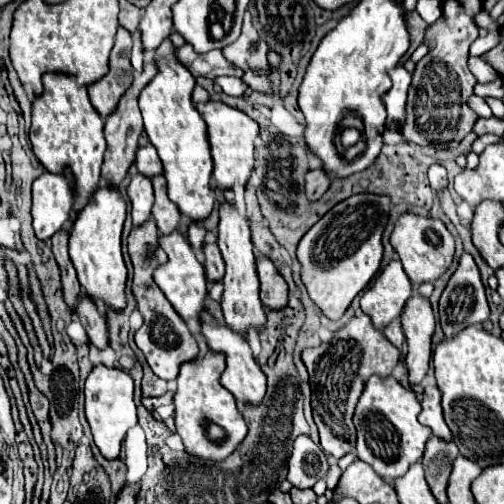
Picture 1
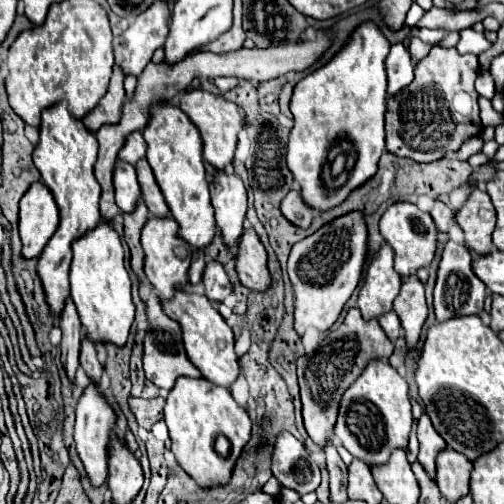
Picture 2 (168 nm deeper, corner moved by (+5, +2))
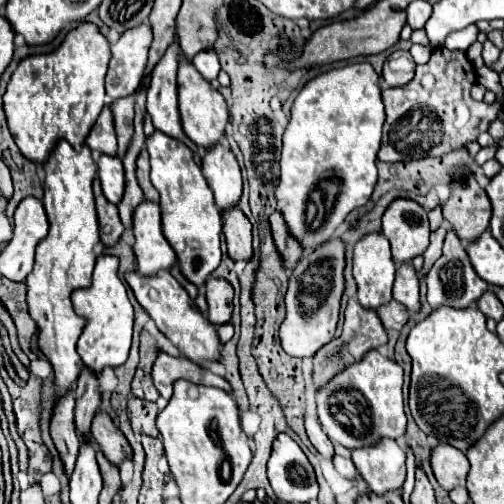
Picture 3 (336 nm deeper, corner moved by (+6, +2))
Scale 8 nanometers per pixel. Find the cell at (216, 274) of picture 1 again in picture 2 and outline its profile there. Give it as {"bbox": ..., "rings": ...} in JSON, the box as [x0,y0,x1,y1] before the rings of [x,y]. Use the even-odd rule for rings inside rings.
{"bbox":[203,262,233,302],"rings":[[[209,262],[205,266],[203,284],[205,284],[205,296],[211,302],[223,302],[233,292],[233,284],[231,284],[223,264],[219,264],[219,262]]]}

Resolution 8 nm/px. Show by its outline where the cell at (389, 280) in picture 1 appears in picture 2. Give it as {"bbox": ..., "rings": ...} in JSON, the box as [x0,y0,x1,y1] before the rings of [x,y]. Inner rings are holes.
{"bbox":[357,242,401,320],"rings":[[[383,242],[379,252],[367,266],[357,306],[365,320],[379,318],[393,308],[393,300],[401,288],[401,276],[393,268],[393,248]]]}

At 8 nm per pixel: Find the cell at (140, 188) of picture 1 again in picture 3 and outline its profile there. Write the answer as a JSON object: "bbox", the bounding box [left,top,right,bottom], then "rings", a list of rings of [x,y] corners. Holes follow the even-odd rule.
{"bbox":[98,154,124,204],"rings":[[[102,154],[98,162],[98,174],[102,180],[102,192],[112,202],[118,204],[124,196],[124,164],[118,156]]]}

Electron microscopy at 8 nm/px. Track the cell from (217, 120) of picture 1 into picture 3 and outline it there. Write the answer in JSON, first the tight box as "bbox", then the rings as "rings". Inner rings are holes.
{"bbox":[178,58,230,150],"rings":[[[182,58],[178,66],[178,104],[180,104],[182,128],[196,146],[208,150],[224,138],[226,124],[230,122],[230,112],[224,96],[216,88],[212,88],[212,84],[206,82],[190,62],[184,62]]]}

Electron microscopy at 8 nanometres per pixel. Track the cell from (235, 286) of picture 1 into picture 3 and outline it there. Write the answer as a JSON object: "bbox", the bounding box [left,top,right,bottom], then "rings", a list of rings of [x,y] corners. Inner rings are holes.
{"bbox":[202,142,242,212],"rings":[[[224,142],[206,152],[202,160],[202,172],[208,186],[214,192],[214,202],[220,212],[238,206],[242,196],[242,176],[240,166],[230,148]]]}

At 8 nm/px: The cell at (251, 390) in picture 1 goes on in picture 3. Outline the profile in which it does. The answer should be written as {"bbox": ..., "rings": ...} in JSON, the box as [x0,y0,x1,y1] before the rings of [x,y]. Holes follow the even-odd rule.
{"bbox":[126,272,222,364],"rings":[[[138,272],[126,274],[126,280],[130,288],[134,290],[136,300],[142,304],[142,308],[150,314],[150,318],[156,322],[160,332],[192,362],[206,364],[206,362],[218,362],[222,358],[222,342],[218,338],[216,326],[204,318],[204,314],[198,310],[196,302],[188,296],[188,292],[178,284],[178,280],[168,272],[160,274],[160,278],[144,278]]]}

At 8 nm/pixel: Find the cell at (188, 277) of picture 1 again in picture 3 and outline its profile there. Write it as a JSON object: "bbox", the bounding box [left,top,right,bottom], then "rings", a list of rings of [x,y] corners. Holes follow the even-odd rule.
{"bbox":[134,202,176,276],"rings":[[[142,202],[134,212],[134,254],[142,276],[156,276],[160,270],[170,270],[176,264],[176,252],[162,234],[160,206]]]}

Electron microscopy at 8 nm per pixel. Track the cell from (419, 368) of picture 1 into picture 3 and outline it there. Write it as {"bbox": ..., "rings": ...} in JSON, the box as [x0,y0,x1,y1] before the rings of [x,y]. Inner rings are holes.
{"bbox":[394,262,420,312],"rings":[[[410,262],[402,264],[396,270],[394,300],[404,304],[410,312],[420,310],[420,280],[418,280],[418,274]]]}

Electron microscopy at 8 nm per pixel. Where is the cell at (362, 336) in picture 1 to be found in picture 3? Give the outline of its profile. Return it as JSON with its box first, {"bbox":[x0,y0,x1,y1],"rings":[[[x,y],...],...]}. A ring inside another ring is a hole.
{"bbox":[312,298,388,390],"rings":[[[350,298],[346,312],[344,312],[344,326],[342,326],[342,336],[330,340],[328,344],[324,344],[316,356],[314,356],[314,370],[312,370],[312,388],[320,390],[322,386],[326,386],[334,376],[338,376],[342,370],[346,370],[348,366],[360,362],[364,358],[364,354],[368,350],[380,348],[388,342],[386,330],[378,318],[378,314],[374,310],[364,310],[358,300]]]}

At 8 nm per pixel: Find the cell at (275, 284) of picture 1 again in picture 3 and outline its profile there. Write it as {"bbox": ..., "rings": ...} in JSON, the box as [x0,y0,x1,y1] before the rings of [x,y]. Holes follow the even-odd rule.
{"bbox":[224,208,252,262],"rings":[[[240,208],[226,210],[224,218],[224,236],[228,244],[228,254],[234,262],[250,262],[252,260],[252,224],[240,212]]]}

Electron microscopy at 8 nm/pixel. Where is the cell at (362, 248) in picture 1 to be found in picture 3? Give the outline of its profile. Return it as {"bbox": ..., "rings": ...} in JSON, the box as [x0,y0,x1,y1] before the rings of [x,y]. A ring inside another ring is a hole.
{"bbox":[280,238,346,358],"rings":[[[330,238],[320,244],[314,252],[302,258],[302,264],[294,266],[290,288],[286,292],[286,320],[280,326],[280,342],[290,356],[312,358],[318,348],[334,338],[340,300],[344,294],[344,266],[346,242],[340,238]]]}

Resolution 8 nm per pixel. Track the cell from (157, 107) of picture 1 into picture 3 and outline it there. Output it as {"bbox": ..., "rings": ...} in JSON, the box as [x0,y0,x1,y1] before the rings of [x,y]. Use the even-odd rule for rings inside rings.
{"bbox":[146,130,220,286],"rings":[[[154,130],[146,138],[146,150],[150,154],[150,180],[152,186],[160,192],[162,208],[162,232],[174,252],[178,254],[178,264],[182,274],[196,286],[202,286],[212,270],[220,264],[220,212],[216,210],[212,190],[208,188],[206,178],[202,176],[200,166],[194,162],[194,152],[180,140]]]}

